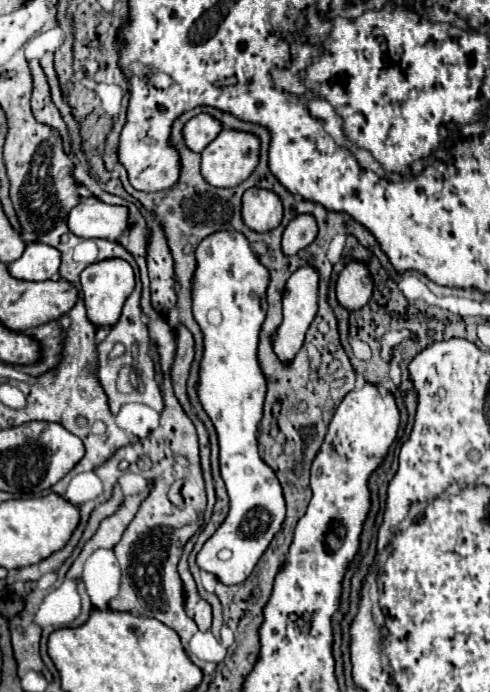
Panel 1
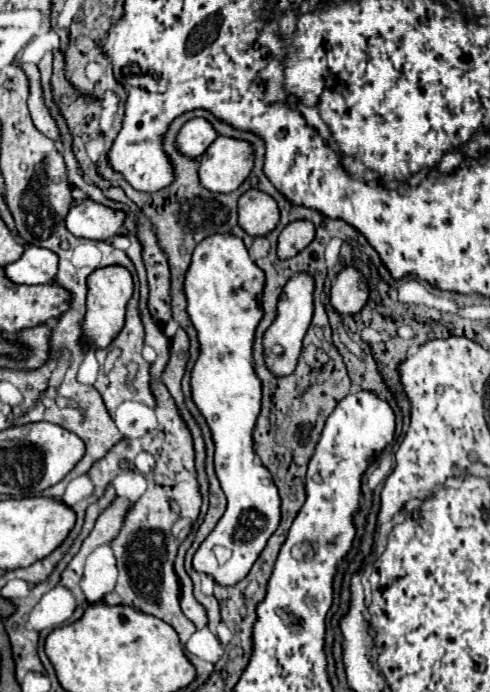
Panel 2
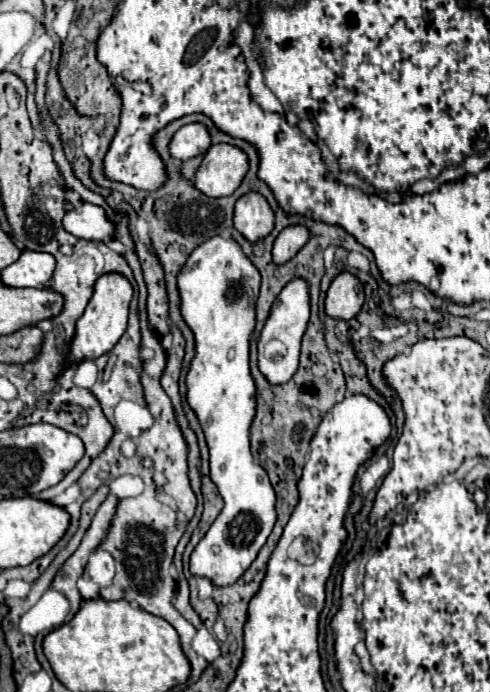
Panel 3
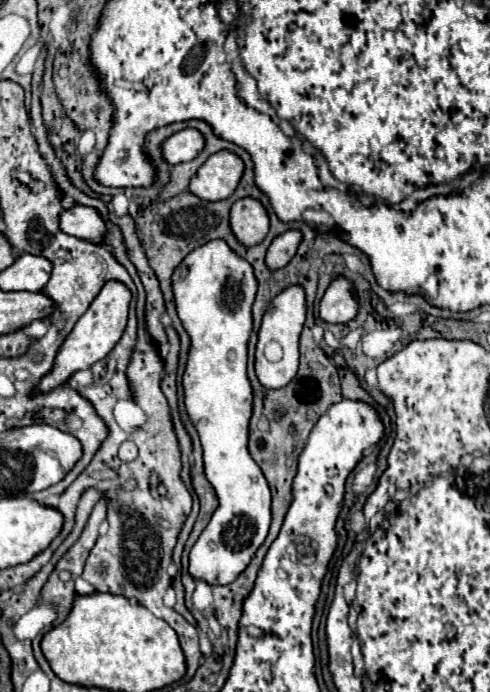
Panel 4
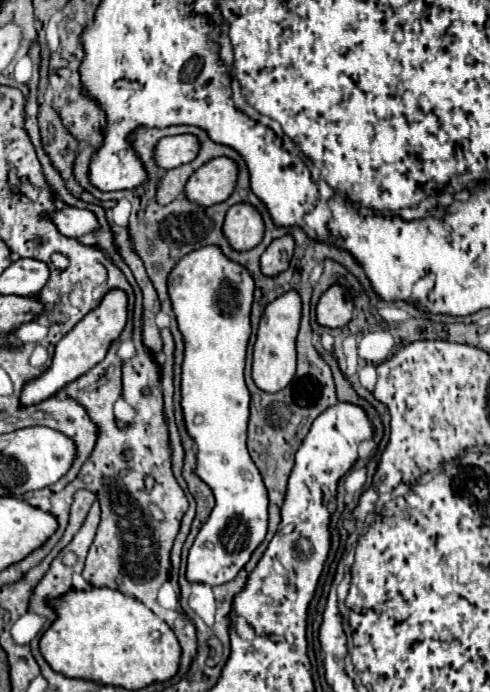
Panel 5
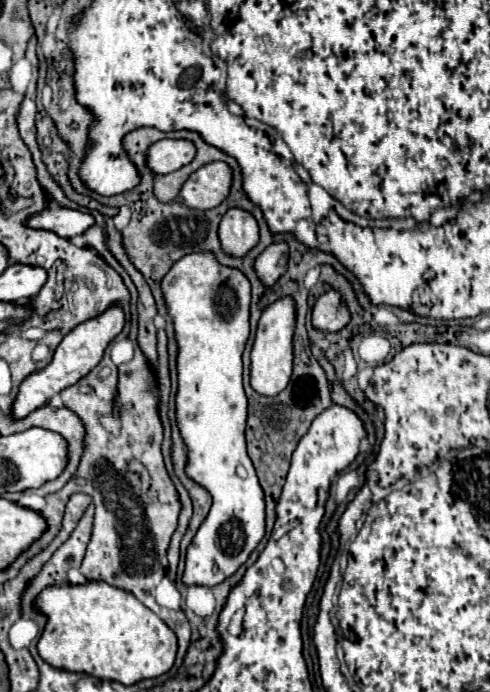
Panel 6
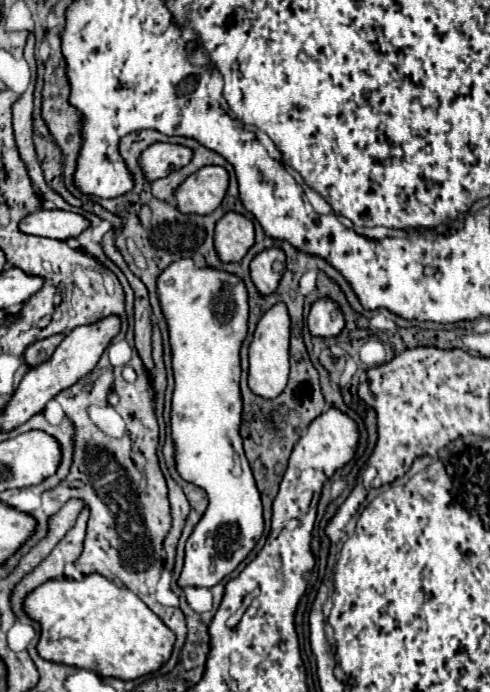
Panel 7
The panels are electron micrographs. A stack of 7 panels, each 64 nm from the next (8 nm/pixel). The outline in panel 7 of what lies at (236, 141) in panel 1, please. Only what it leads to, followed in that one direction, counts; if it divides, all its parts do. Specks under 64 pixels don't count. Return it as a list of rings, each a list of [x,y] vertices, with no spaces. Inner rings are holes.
[[[204,166],[190,174],[176,190],[178,210],[184,214],[214,212],[228,190],[228,172],[224,166]]]

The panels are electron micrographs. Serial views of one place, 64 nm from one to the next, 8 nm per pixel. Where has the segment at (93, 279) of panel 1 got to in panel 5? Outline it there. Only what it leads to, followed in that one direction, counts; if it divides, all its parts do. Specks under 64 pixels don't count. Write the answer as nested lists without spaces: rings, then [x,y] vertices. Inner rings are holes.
[[[112,288],[106,292],[106,296],[100,300],[100,304],[88,312],[56,346],[56,354],[52,358],[50,368],[40,374],[36,380],[30,380],[20,396],[22,404],[38,404],[50,396],[54,396],[58,390],[62,390],[66,384],[70,384],[72,380],[80,378],[82,374],[86,374],[94,364],[98,364],[100,360],[104,360],[108,348],[112,346],[112,342],[120,336],[120,332],[126,326],[126,314],[128,314],[128,296],[124,290],[120,288]]]

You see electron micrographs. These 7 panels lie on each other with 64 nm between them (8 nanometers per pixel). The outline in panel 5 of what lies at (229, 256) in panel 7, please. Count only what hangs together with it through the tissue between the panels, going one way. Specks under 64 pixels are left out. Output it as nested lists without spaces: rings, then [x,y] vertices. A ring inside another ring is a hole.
[[[234,204],[226,214],[224,234],[240,252],[258,246],[264,236],[262,214],[252,204]]]

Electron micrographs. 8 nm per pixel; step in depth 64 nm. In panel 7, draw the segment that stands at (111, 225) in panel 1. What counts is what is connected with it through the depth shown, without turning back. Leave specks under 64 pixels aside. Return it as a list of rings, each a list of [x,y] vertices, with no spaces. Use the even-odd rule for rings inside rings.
[[[38,210],[28,214],[20,222],[20,230],[34,236],[48,236],[58,240],[68,240],[80,236],[90,222],[76,212],[66,210]]]

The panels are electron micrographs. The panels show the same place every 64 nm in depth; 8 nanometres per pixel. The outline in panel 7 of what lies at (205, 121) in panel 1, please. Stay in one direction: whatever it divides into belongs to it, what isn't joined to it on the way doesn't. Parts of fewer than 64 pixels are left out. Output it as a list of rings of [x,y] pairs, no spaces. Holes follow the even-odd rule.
[[[156,142],[142,152],[140,164],[146,178],[152,182],[152,180],[168,176],[174,170],[184,168],[192,160],[192,154],[194,152],[188,146]]]

